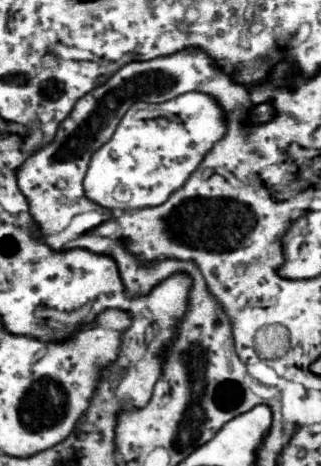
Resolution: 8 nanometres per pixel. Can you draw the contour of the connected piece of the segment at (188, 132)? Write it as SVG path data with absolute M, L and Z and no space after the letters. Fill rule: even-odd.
M197 91L183 93L161 107L141 107L141 103L137 103L125 113L109 145L103 145L91 157L89 181L83 181L85 197L111 211L161 205L173 191L185 185L205 153L223 135L225 115L209 95ZM173 113L181 113L185 133L175 133Z

